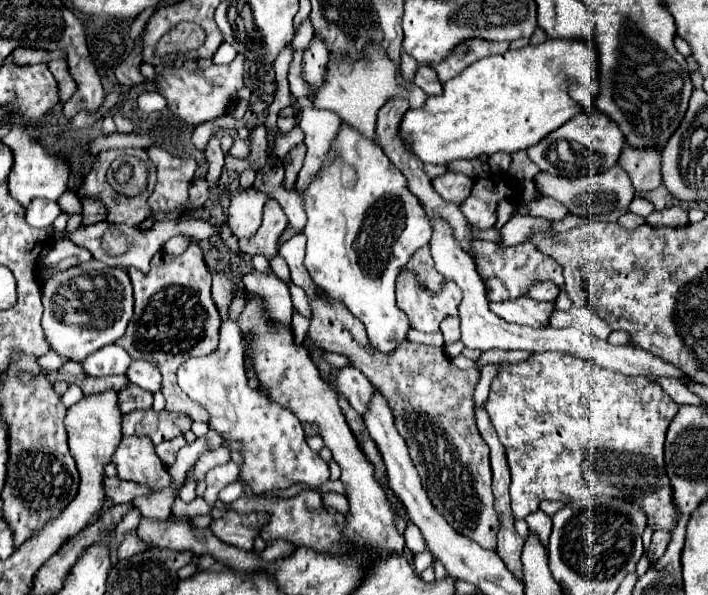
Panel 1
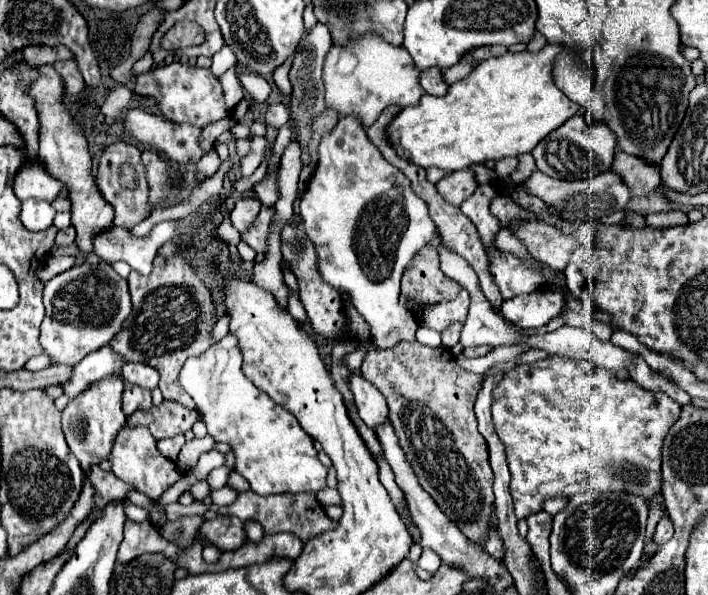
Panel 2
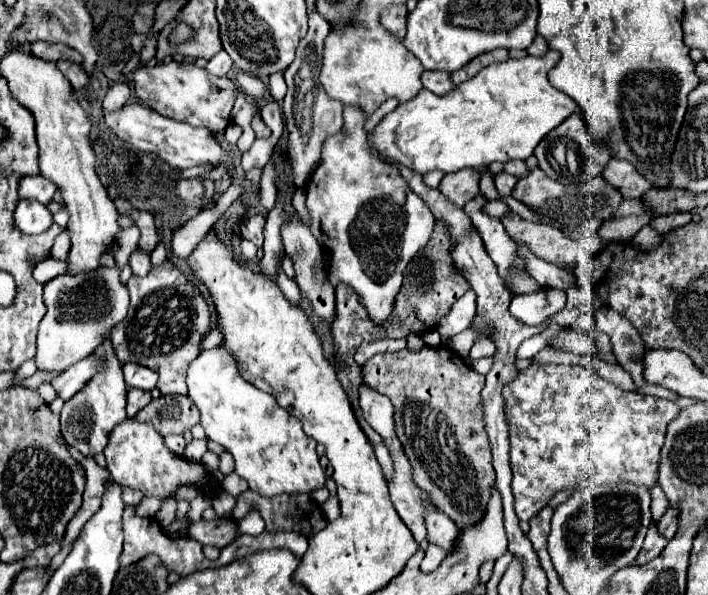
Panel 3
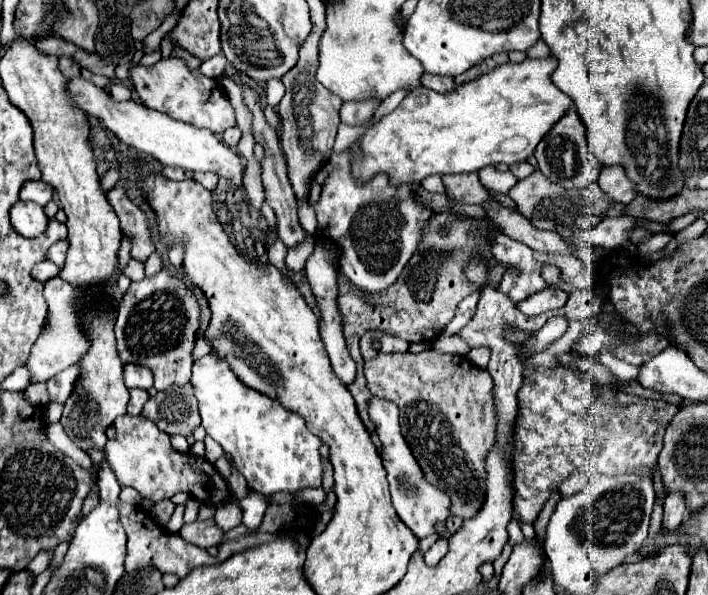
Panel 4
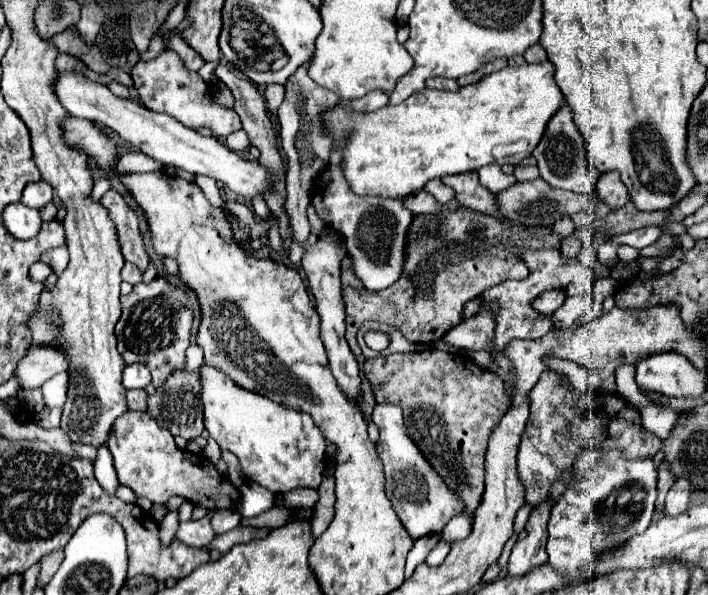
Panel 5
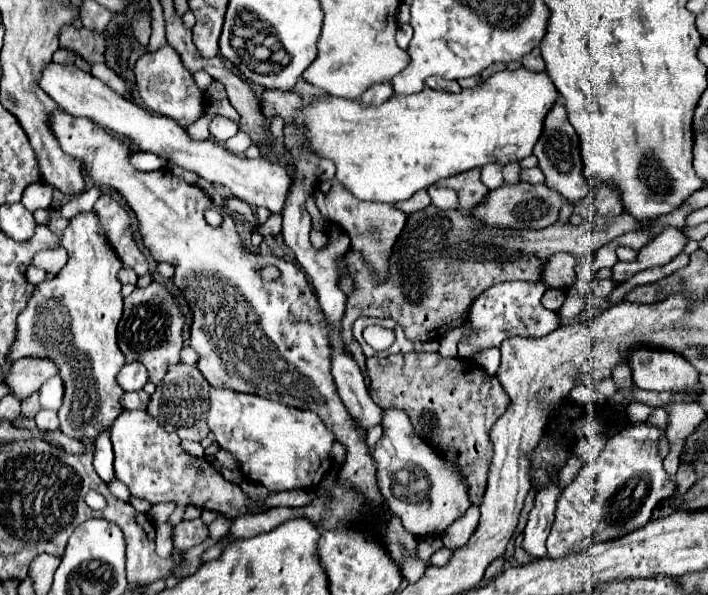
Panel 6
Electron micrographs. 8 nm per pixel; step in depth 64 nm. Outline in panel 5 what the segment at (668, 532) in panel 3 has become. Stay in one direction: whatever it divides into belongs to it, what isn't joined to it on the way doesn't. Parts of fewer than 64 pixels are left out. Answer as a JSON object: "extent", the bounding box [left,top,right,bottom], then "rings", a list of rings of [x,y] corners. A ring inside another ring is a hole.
{"extent":[664,478,690,516],"rings":[[[680,478],[674,482],[674,486],[666,496],[666,510],[664,510],[666,516],[680,516],[680,512],[688,508],[688,500],[690,500],[690,484],[686,478]]]}

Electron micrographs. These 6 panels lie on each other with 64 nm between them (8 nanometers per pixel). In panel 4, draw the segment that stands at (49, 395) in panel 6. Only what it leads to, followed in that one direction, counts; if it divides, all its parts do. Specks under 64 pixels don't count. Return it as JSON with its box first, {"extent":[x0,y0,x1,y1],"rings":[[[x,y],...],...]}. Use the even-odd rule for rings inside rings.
{"extent":[48,364,80,404],"rings":[[[74,364],[74,366],[66,368],[64,372],[52,376],[50,382],[48,382],[50,400],[64,404],[64,402],[68,400],[68,396],[72,394],[72,390],[74,390],[78,378],[80,378],[80,366],[78,366],[78,364]]]}

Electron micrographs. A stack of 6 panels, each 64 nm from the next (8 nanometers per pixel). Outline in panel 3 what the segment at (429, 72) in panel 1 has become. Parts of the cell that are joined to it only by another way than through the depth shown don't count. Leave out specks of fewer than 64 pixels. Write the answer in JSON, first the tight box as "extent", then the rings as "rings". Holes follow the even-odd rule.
{"extent":[422,70,454,96],"rings":[[[426,70],[422,74],[422,84],[426,90],[434,92],[436,96],[444,96],[446,92],[450,92],[454,88],[450,74],[442,72],[442,70]]]}

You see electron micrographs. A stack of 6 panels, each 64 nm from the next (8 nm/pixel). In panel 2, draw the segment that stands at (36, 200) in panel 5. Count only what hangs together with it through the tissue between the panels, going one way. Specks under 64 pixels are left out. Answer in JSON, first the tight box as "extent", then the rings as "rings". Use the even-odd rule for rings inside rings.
{"extent":[12,158,64,202],"rings":[[[36,158],[36,162],[30,160],[16,172],[12,188],[14,188],[14,194],[22,202],[28,198],[52,202],[64,190],[64,182],[54,178],[52,174],[48,174],[44,164]]]}

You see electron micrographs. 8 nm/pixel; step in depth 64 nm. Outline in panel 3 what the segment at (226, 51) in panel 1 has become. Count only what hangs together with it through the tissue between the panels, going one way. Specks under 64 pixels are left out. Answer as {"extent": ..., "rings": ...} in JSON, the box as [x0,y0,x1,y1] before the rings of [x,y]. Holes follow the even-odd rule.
{"extent":[206,50,232,76],"rings":[[[220,50],[206,66],[206,70],[214,76],[226,76],[228,70],[232,68],[232,58],[228,58],[228,52],[226,50]]]}

